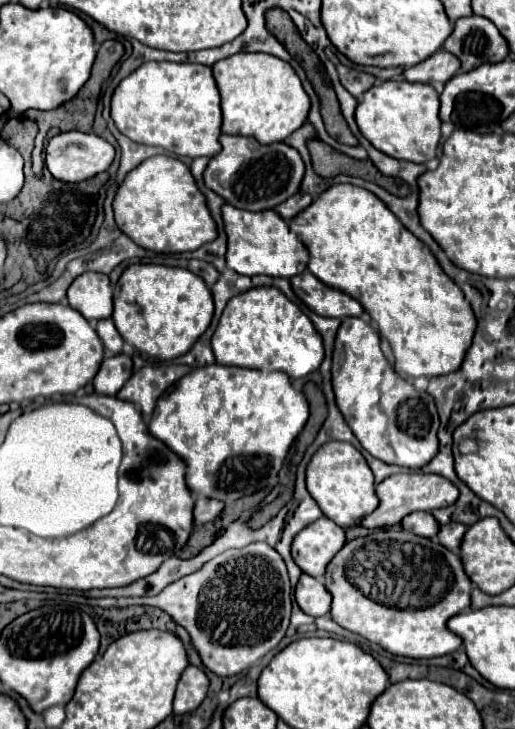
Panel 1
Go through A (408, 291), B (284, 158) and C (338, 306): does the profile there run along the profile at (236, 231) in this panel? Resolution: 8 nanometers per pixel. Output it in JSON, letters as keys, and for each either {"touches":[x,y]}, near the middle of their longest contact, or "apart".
{"A":{"touches":[301,242]},"B":{"touches":[245,209]},"C":{"touches":[297,274]}}

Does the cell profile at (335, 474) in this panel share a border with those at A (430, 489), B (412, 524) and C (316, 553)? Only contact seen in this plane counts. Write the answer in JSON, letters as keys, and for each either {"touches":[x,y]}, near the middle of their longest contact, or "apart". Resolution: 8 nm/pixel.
{"A":{"touches":[374,508]},"B":"apart","C":{"touches":[334,522]}}

